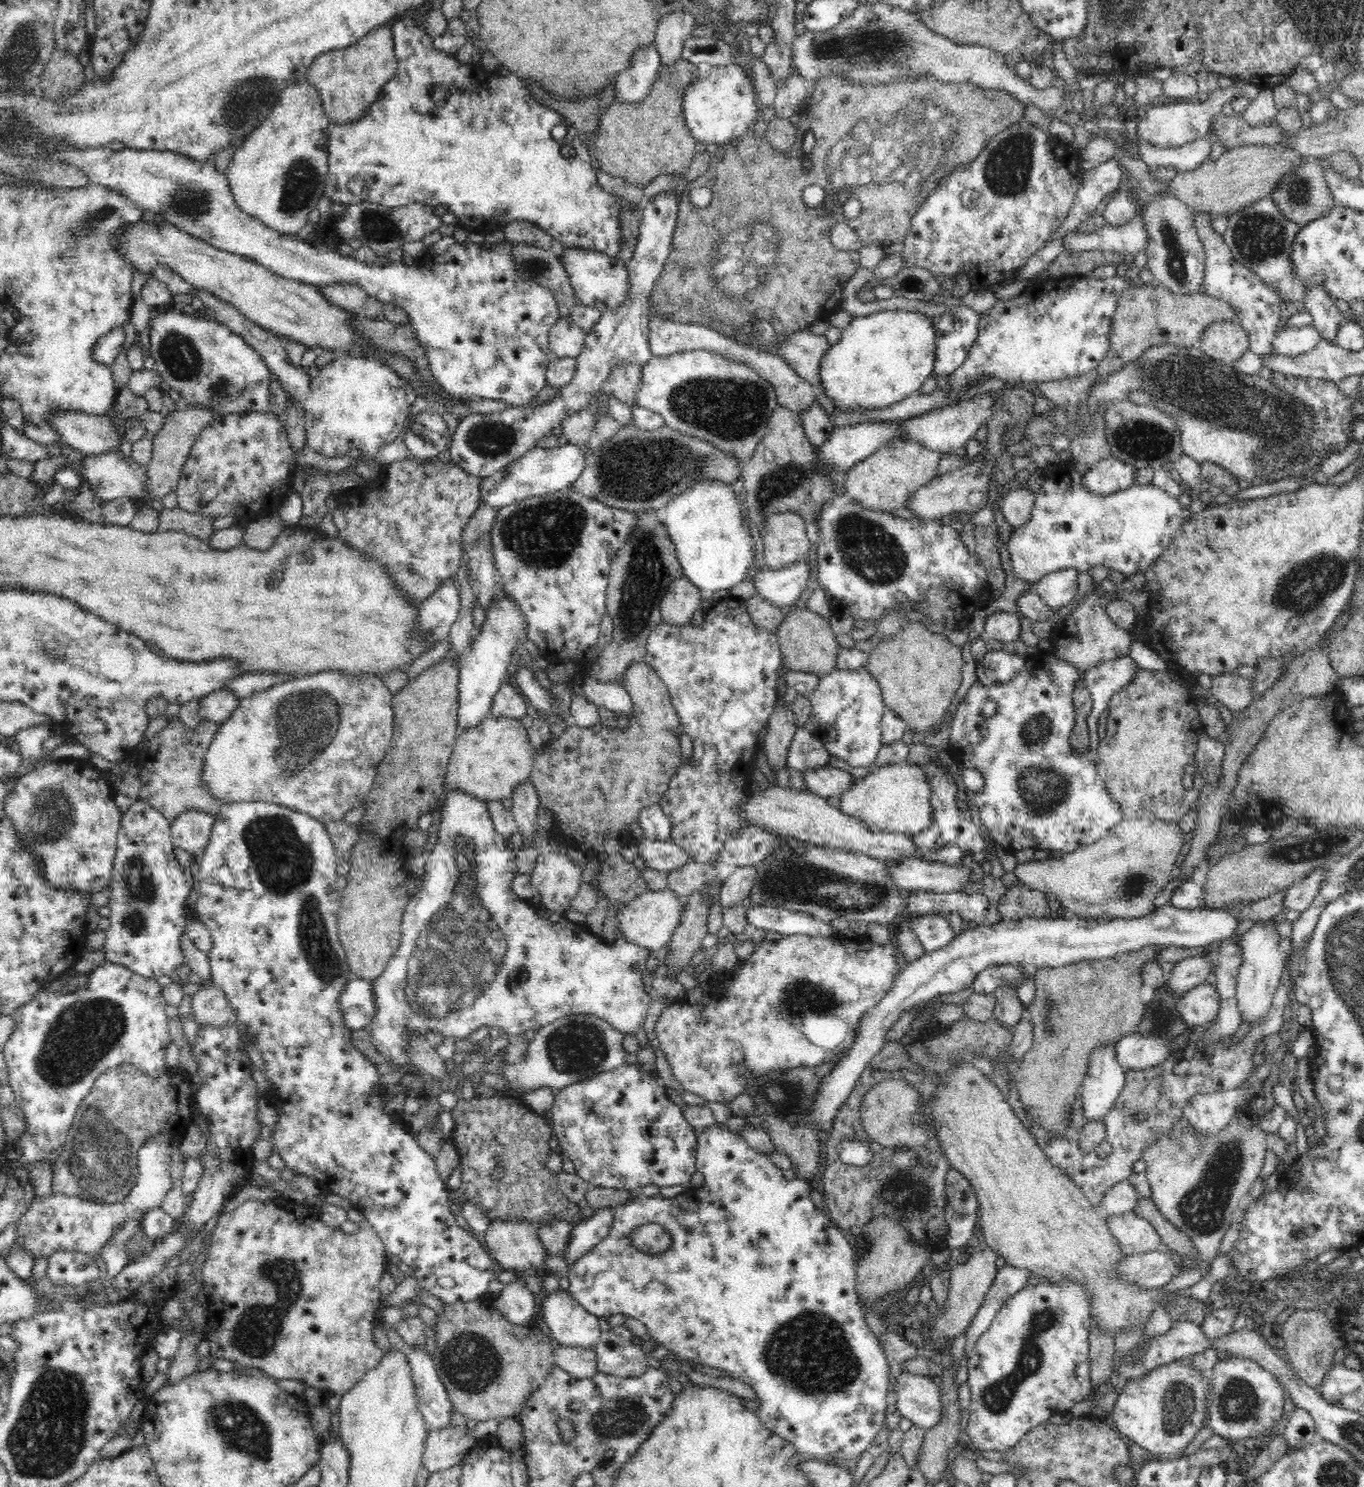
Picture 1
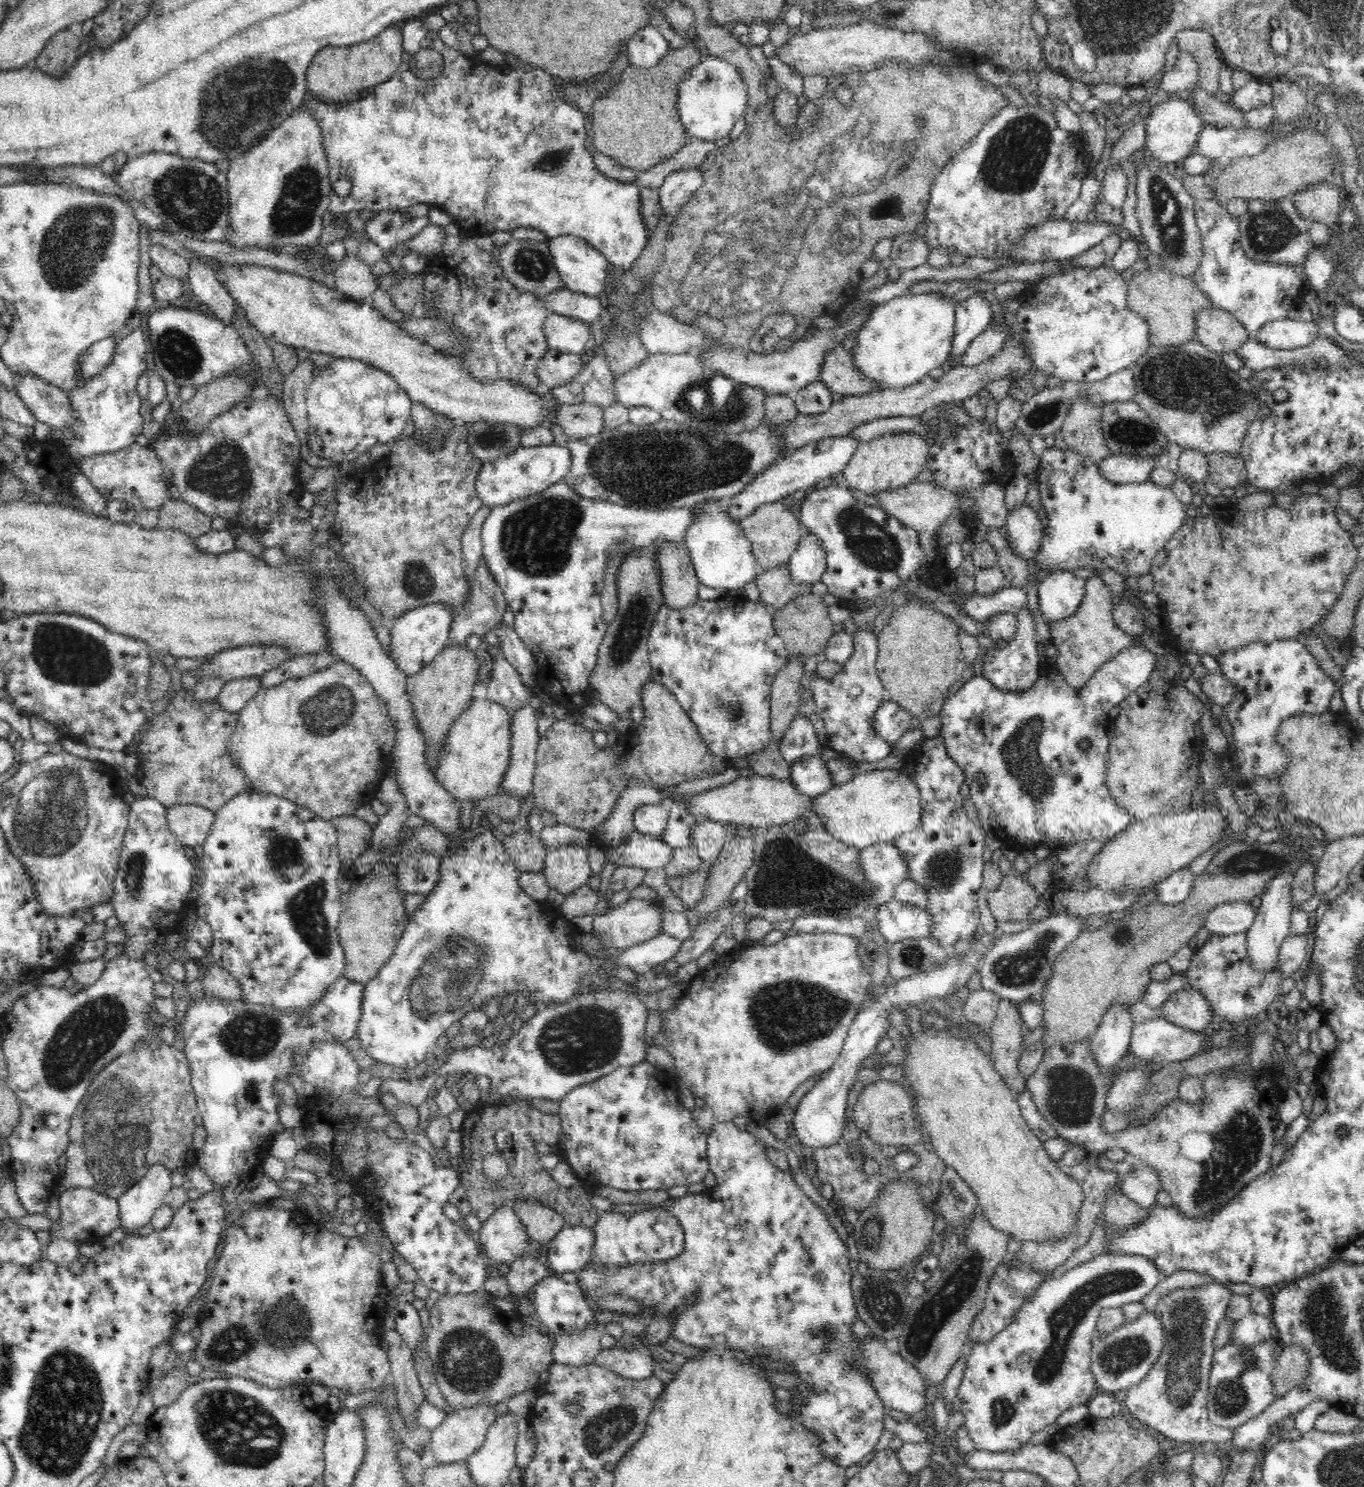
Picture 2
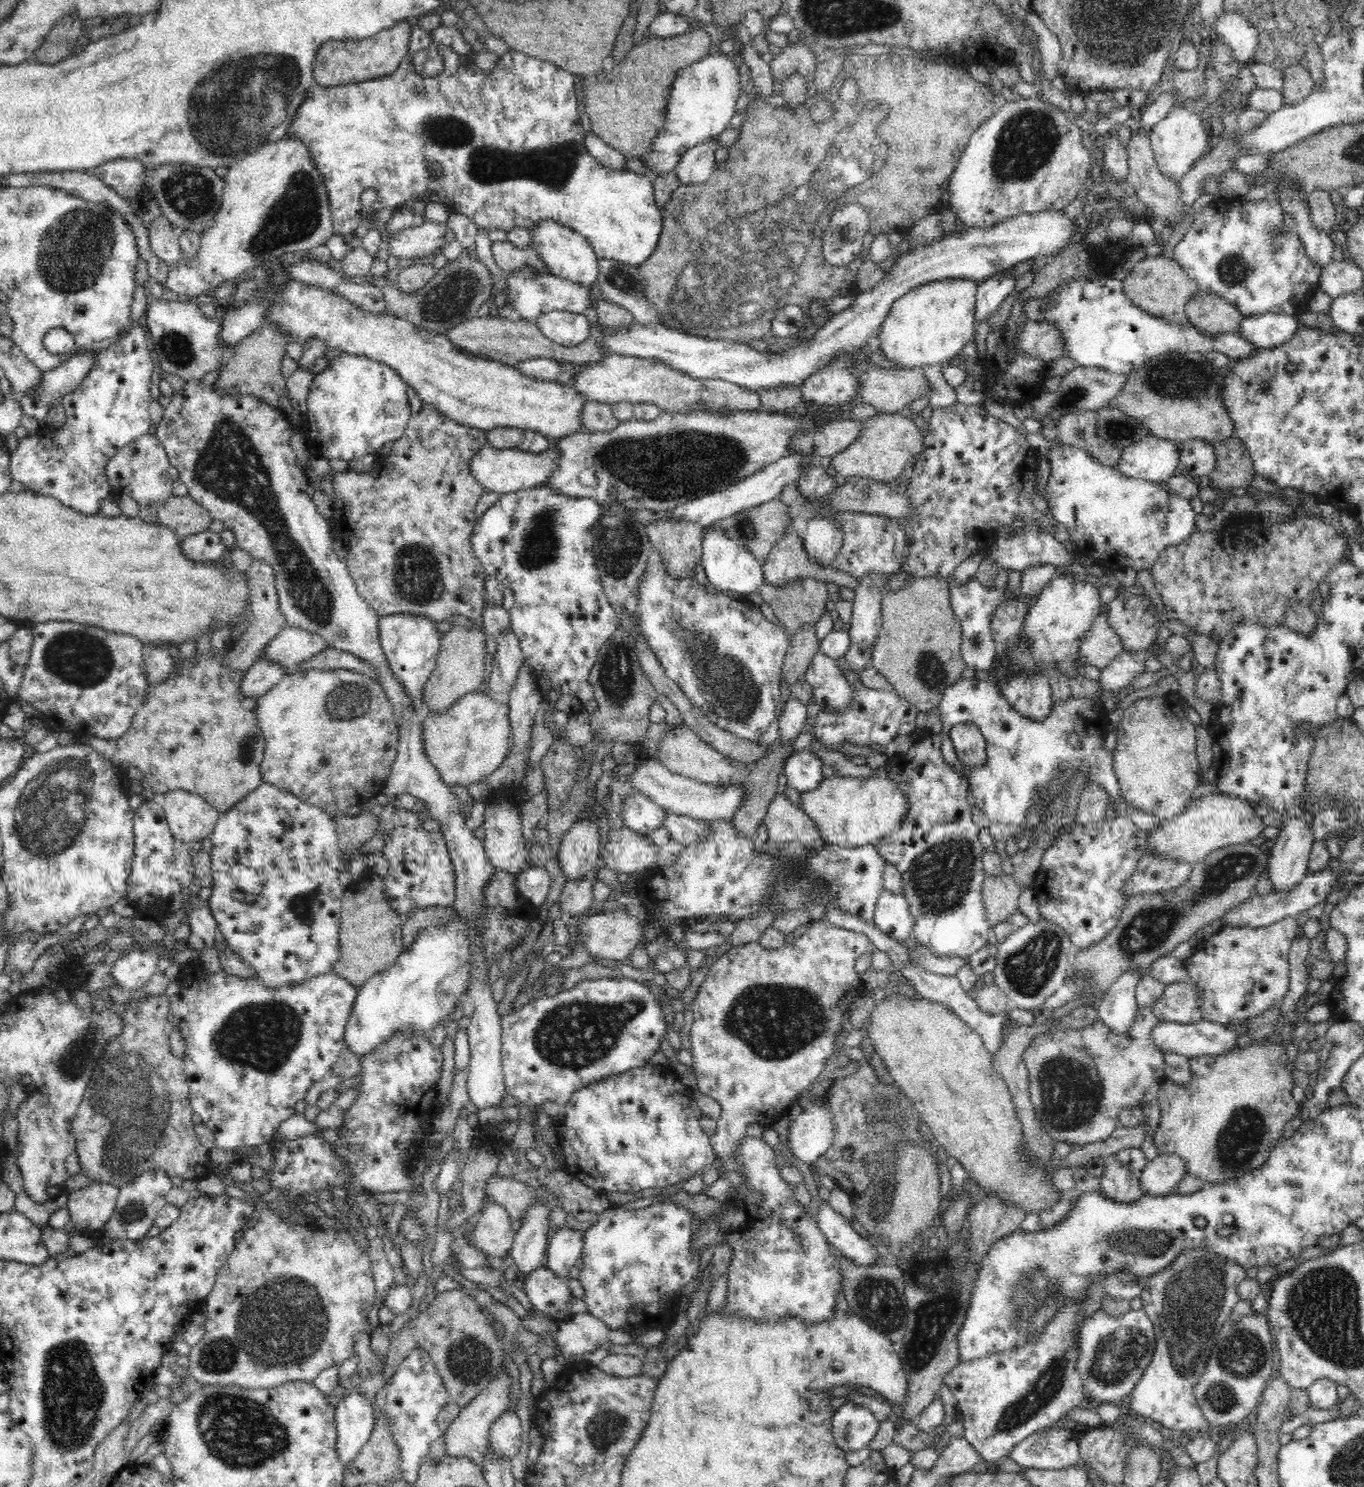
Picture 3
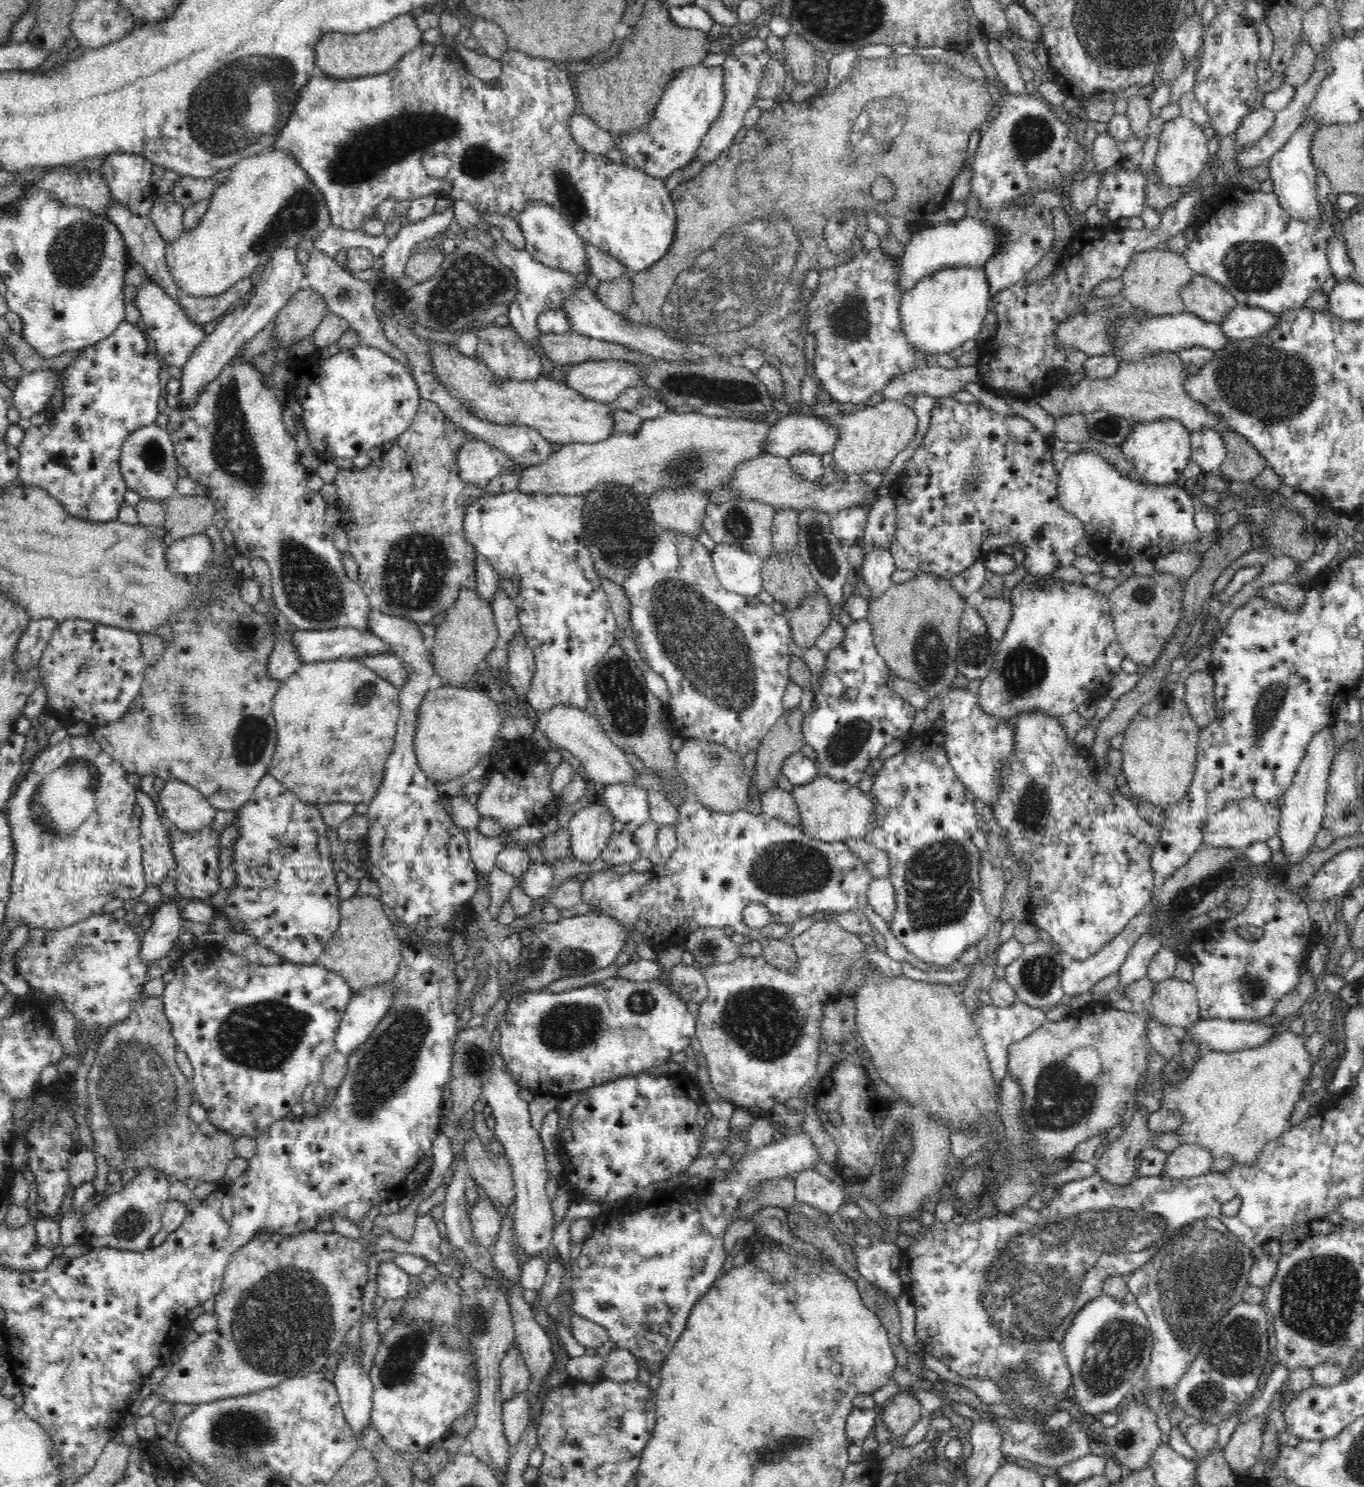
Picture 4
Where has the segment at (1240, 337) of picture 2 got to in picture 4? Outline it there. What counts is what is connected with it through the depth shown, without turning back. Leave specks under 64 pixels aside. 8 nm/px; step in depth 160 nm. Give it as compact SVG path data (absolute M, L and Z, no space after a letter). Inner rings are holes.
M1195 275L1192 280L1180 290L1185 311L1196 315L1206 322L1220 324L1237 306L1237 301L1231 292L1212 278Z

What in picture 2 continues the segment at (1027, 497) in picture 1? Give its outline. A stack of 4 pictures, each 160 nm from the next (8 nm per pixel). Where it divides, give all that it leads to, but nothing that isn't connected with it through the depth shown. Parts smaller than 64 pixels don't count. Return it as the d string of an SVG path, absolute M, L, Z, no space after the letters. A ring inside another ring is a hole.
M1022 503L1014 510L1009 510L1005 525L1009 547L1028 562L1033 562L1043 535L1043 525L1036 511L1028 504Z

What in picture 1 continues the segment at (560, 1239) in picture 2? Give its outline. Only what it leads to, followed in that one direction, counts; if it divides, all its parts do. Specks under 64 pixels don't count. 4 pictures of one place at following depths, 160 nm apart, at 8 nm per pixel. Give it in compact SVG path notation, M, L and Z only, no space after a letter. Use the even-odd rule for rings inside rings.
M603 1207L573 1228L572 1236L566 1246L566 1254L562 1256L569 1266L578 1262L581 1256L584 1256L608 1236L613 1226L614 1214L615 1209Z

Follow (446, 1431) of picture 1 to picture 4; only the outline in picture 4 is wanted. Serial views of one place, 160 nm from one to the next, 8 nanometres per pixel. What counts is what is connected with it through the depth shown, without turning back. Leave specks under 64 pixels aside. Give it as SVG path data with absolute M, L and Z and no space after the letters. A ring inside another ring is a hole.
M509 1346L500 1363L500 1392L501 1401L506 1402L516 1394L528 1390L530 1384L530 1371L519 1347Z

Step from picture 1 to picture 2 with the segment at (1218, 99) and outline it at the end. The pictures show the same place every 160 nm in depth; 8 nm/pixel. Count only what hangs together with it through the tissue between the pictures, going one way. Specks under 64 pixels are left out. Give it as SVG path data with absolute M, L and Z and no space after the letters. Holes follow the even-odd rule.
M1186 96L1160 97L1148 115L1144 146L1147 156L1163 160L1171 167L1173 163L1193 154L1196 141L1206 123Z

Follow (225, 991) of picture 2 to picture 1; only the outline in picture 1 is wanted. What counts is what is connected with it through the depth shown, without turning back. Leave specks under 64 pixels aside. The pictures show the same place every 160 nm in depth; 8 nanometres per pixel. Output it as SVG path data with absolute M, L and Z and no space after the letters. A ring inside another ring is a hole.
M213 982L210 986L201 986L192 998L191 1012L199 1026L220 1028L237 1021L223 990Z

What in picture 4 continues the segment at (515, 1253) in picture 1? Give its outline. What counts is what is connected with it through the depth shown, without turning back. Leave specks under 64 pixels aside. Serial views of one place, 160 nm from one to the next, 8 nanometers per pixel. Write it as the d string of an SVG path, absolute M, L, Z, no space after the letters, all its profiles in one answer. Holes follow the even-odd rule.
M481 1196L470 1209L470 1224L474 1240L478 1241L478 1246L492 1249L502 1228L503 1214L498 1212L491 1200L484 1196Z

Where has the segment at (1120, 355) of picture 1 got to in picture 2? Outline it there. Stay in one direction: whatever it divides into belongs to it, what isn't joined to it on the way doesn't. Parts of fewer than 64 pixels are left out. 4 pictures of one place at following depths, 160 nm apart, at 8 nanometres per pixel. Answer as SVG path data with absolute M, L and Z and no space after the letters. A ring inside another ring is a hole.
M1159 264L1134 274L1127 300L1128 309L1148 323L1151 346L1176 346L1195 339L1197 313L1212 306L1193 279L1172 274Z

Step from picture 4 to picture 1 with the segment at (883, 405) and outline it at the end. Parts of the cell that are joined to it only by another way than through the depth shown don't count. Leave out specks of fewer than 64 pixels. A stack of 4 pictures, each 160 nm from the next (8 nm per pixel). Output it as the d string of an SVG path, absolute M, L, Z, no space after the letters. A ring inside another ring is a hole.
M901 438L888 442L872 457L856 463L848 472L845 480L845 495L859 502L866 510L894 512L905 508L912 494L937 476L938 463L944 454L926 449L919 442Z

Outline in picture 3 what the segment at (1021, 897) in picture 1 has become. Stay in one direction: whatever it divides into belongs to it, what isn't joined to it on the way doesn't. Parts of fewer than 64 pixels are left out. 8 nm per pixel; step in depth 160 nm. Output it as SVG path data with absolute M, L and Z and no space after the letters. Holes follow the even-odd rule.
M1004 872L996 876L986 877L982 888L984 908L992 927L999 922L1008 921L1018 910L1018 898L1022 888L1012 875Z

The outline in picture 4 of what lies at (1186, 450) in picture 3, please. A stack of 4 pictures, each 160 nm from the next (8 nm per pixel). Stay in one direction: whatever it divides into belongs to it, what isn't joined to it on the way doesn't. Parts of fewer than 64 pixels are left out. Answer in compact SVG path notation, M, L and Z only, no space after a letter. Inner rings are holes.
M1202 428L1191 433L1191 459L1201 470L1219 470L1226 457L1226 444L1220 432Z

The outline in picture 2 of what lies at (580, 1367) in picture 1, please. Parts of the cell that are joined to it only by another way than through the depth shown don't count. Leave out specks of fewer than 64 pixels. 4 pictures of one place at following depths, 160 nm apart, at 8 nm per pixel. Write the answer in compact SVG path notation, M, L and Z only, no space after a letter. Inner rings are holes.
M596 1323L594 1326L588 1326L588 1328L581 1332L553 1336L554 1362L568 1366L586 1366L586 1364L594 1363L596 1355L603 1349L600 1346L600 1338L604 1331L605 1324Z

